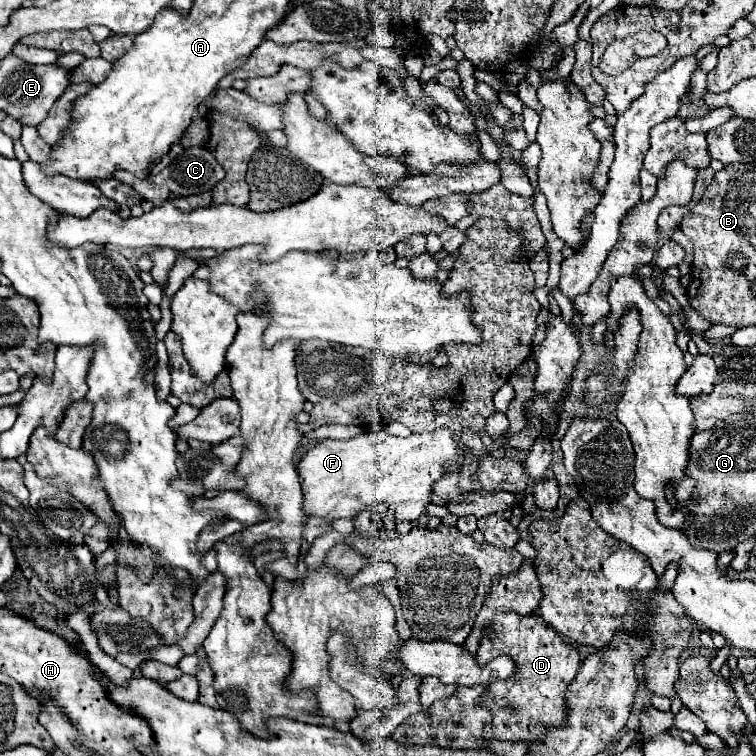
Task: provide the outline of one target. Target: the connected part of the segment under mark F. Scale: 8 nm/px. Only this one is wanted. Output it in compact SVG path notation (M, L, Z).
M436 429L434 433L418 433L406 439L392 437L386 431L378 433L362 433L358 437L336 441L324 439L318 441L298 463L298 479L304 493L304 507L308 517L322 517L326 523L336 519L356 519L360 511L374 509L376 505L386 505L394 511L394 521L416 521L426 513L426 505L430 503L432 485L442 477L446 461L458 461L462 451L458 443L452 439L450 429Z

